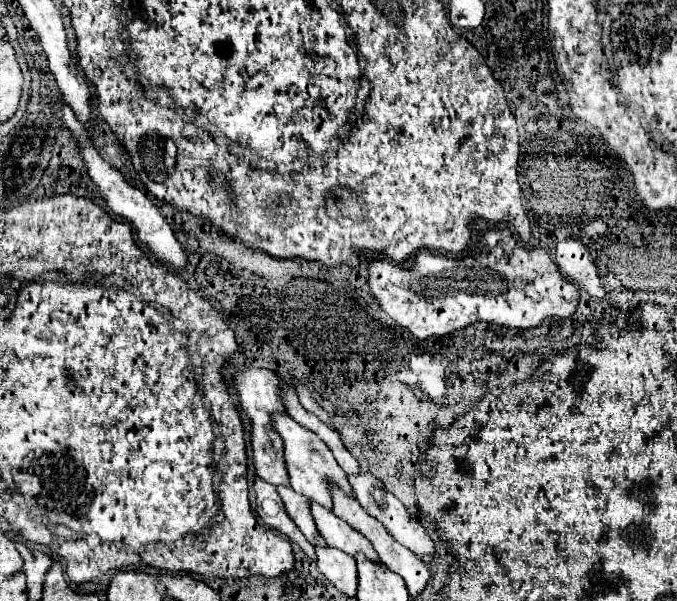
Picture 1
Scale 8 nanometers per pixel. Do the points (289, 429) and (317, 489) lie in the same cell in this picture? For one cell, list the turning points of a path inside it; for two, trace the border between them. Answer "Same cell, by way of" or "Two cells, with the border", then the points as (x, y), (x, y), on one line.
Same cell, by way of (303, 459)

